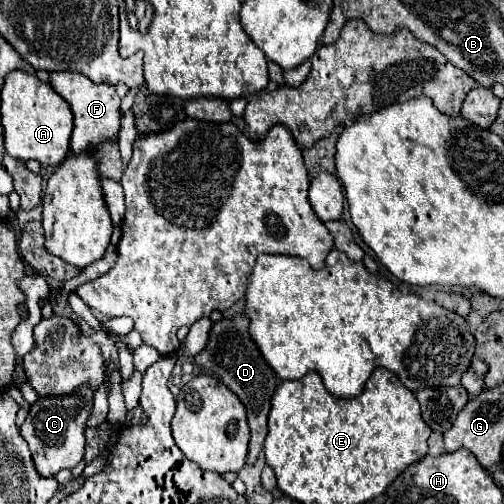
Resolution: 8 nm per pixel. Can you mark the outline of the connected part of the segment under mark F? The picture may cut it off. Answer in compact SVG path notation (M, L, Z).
M70 71L50 73L50 85L68 101L74 113L74 133L70 139L70 149L74 153L82 153L90 145L100 145L102 141L116 137L120 129L120 97L116 95L112 85L96 85L84 75Z

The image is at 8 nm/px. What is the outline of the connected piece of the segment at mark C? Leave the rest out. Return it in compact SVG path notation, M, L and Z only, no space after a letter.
M84 383L72 395L46 395L38 397L38 401L30 405L28 417L22 423L20 433L28 441L34 467L36 471L40 471L40 475L52 477L60 469L72 469L82 461L86 447L84 431L88 427L86 421L90 417L92 403L94 403L94 389L88 387L88 383Z

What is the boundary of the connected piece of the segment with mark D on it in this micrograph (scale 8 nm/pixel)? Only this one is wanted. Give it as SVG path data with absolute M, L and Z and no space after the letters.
M238 313L230 319L216 321L210 329L210 337L206 347L194 357L196 365L200 365L208 373L216 373L220 381L230 387L240 401L246 405L248 411L248 425L252 431L250 439L250 453L248 453L248 465L252 465L258 459L258 453L264 447L264 439L268 435L268 411L270 411L270 399L276 391L278 377L268 367L266 359L260 355L260 349L256 347L254 339L248 331L248 317L244 313Z

